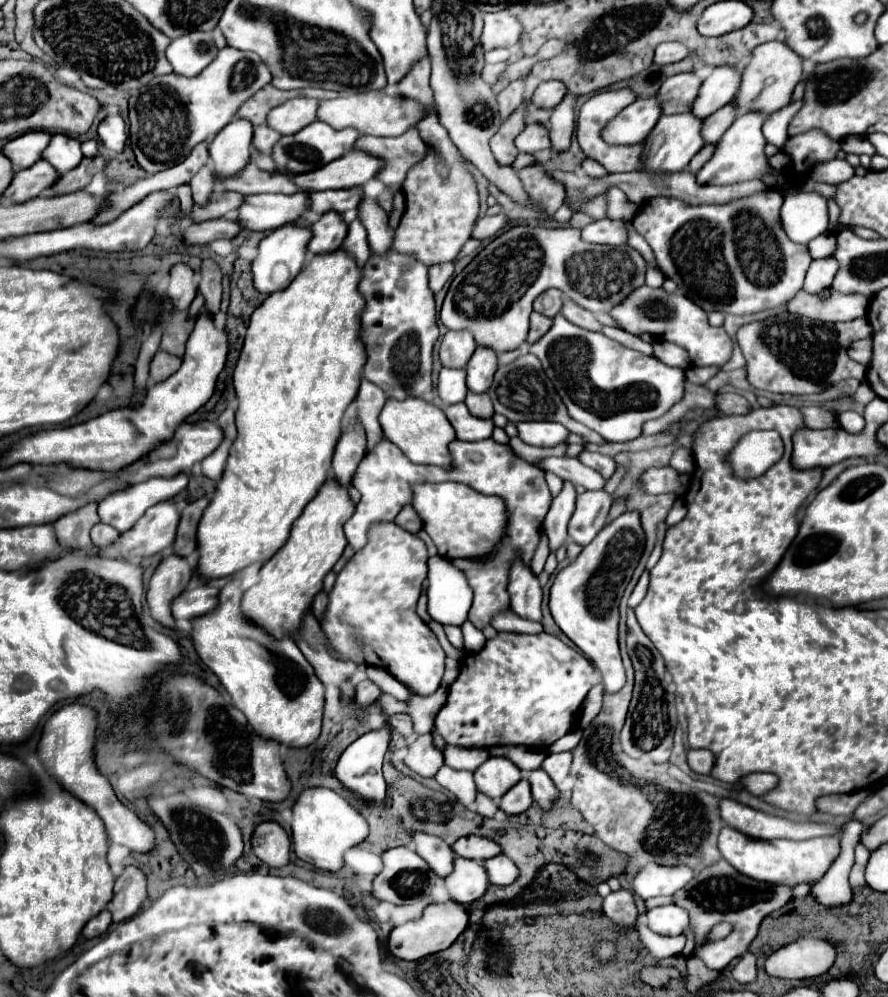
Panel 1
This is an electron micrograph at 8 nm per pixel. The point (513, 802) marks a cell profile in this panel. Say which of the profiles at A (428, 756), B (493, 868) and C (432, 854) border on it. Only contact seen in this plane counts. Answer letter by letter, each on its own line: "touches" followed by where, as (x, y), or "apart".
A: apart
B: apart
C: apart

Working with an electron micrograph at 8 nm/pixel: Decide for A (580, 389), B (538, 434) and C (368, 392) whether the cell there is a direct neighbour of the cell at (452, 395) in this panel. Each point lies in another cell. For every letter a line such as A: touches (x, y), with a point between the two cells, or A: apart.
A: apart
B: apart
C: apart

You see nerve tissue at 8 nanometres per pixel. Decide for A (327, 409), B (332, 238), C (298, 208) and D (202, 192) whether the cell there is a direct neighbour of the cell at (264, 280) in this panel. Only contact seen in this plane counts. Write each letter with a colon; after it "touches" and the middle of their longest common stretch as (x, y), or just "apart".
A: touches (288, 284)
B: touches (309, 239)
C: touches (280, 226)
D: apart

